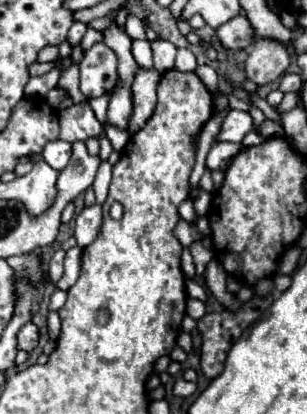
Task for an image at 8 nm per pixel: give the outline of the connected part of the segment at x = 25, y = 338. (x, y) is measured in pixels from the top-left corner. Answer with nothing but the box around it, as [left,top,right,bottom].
[16,322,38,352]

